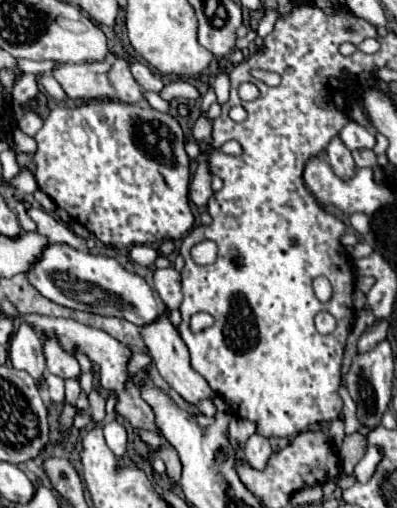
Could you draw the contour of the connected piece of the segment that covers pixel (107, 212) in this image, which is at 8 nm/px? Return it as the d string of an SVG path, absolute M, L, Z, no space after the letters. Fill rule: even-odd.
M91 102L57 106L35 134L37 152L35 178L39 188L67 214L83 224L97 240L125 248L131 244L151 244L159 240L179 240L187 234L195 216L189 206L189 158L185 154L185 132L171 114L137 104Z

